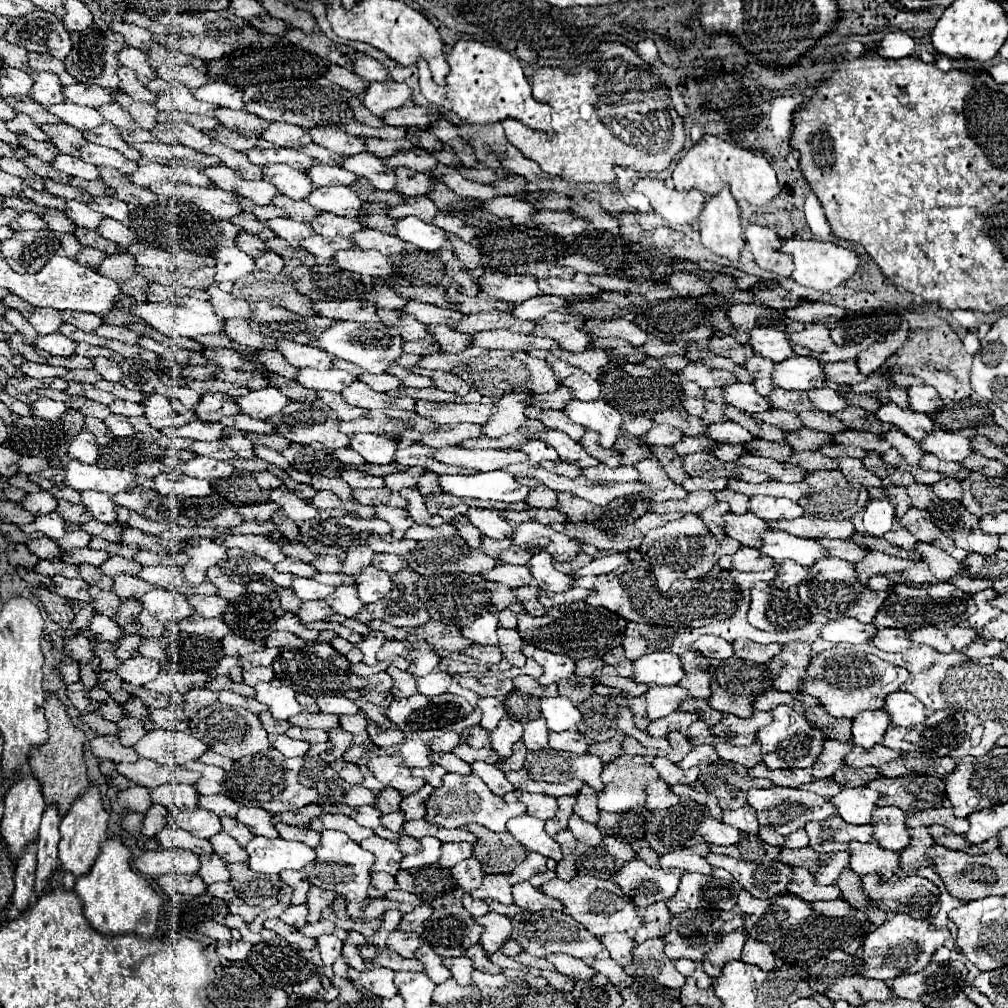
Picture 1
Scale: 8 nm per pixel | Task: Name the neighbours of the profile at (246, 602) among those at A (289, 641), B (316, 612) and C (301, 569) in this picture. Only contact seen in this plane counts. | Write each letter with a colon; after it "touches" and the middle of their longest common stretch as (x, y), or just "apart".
A: touches (287, 631)
B: touches (300, 619)
C: apart

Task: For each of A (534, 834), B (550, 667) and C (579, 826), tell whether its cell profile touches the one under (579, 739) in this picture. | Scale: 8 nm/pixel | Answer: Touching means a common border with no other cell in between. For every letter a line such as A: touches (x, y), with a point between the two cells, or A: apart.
A: apart
B: apart
C: apart

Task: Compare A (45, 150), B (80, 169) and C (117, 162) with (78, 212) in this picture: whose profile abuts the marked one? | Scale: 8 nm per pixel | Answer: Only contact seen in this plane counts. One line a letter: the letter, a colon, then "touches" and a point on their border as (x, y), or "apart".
A: apart
B: apart
C: apart

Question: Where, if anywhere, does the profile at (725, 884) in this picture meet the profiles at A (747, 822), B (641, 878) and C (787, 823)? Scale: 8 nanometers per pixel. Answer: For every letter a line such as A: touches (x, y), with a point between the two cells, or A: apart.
A: apart
B: touches (678, 887)
C: apart

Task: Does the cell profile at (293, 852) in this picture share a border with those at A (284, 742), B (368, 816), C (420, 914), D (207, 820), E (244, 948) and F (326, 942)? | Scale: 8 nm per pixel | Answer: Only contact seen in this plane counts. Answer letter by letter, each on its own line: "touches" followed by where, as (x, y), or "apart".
A: apart
B: apart
C: apart
D: apart
E: apart
F: apart

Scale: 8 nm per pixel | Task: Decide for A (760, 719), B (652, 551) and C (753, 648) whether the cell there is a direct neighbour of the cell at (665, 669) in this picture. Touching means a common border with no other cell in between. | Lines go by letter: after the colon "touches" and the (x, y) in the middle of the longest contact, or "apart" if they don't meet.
A: apart
B: apart
C: apart

